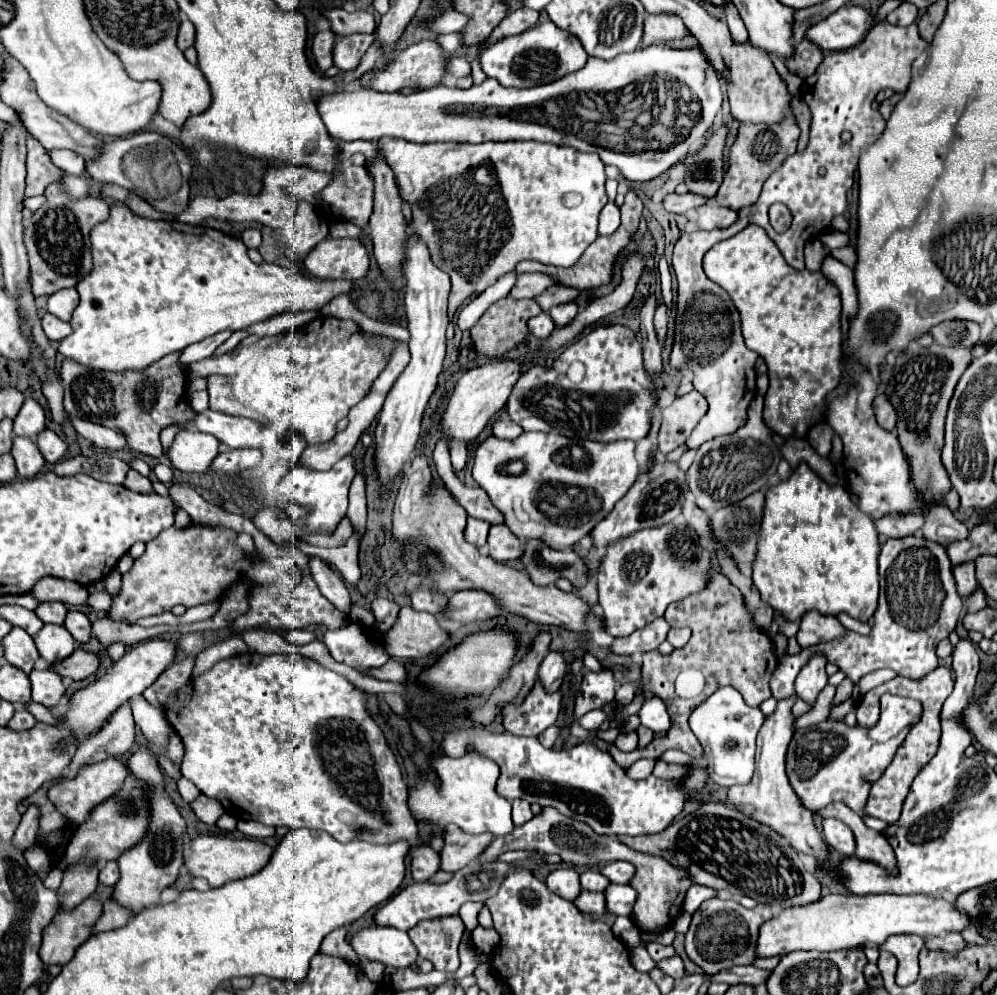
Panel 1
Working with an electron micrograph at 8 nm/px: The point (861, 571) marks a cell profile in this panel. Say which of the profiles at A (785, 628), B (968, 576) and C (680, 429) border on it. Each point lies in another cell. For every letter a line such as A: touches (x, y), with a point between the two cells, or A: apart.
A: touches (785, 617)
B: apart
C: apart

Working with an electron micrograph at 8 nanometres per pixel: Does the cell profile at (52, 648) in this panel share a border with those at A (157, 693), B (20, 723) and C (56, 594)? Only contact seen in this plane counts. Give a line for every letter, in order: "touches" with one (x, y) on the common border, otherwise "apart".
A: apart
B: apart
C: apart

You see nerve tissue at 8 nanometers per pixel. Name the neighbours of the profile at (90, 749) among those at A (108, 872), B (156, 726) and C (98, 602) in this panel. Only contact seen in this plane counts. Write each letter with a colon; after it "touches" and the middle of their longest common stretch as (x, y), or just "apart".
A: apart
B: touches (132, 714)
C: apart

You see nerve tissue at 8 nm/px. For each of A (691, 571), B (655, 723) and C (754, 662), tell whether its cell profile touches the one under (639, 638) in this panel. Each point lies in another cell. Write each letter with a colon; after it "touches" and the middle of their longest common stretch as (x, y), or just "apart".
A: touches (640, 628)
B: apart
C: touches (667, 622)

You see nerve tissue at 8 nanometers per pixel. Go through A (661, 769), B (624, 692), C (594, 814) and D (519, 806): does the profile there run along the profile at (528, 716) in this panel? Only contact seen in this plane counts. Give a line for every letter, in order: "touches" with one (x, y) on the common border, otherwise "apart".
A: apart
B: apart
C: touches (521, 735)
D: apart

